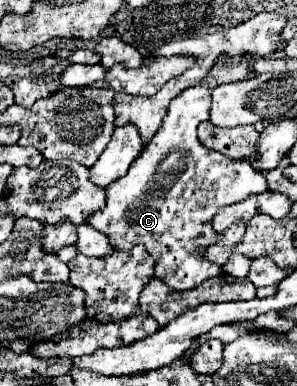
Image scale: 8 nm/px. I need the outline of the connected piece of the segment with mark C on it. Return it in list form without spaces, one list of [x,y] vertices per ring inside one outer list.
[[[243,57],[237,65],[217,61],[205,81],[179,93],[171,101],[153,141],[149,141],[145,151],[133,161],[127,175],[109,185],[105,209],[87,219],[89,225],[109,237],[115,249],[145,245],[155,259],[155,277],[177,291],[193,289],[221,273],[217,263],[203,259],[195,251],[217,239],[217,231],[211,227],[217,209],[269,189],[261,171],[255,171],[243,161],[233,161],[217,151],[209,151],[197,139],[197,125],[209,119],[211,89],[221,83],[247,79],[251,75],[251,63],[253,57]]]

